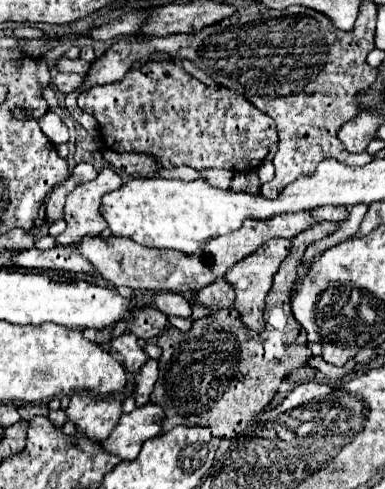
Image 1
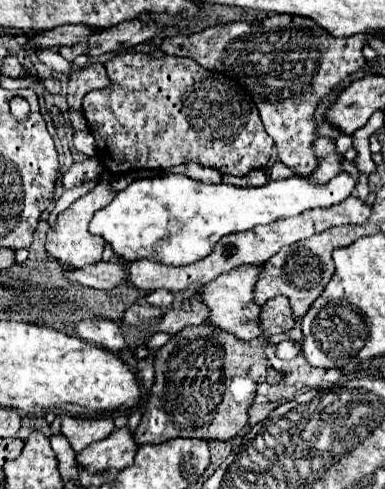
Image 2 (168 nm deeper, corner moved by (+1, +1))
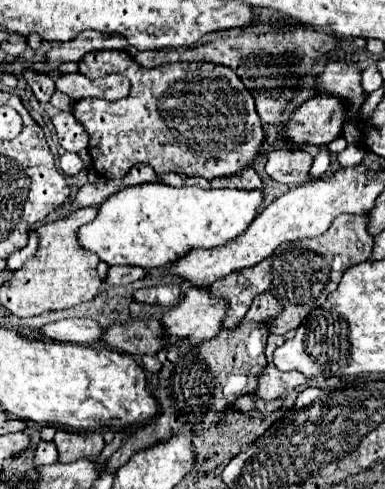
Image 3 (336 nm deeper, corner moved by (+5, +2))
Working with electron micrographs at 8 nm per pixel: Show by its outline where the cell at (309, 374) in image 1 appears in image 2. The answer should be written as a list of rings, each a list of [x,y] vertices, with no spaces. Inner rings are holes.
[[[279,382],[275,385],[262,383],[258,387],[258,395],[262,399],[268,399],[270,402],[290,401],[296,397],[297,390],[294,386],[288,386],[284,382]]]

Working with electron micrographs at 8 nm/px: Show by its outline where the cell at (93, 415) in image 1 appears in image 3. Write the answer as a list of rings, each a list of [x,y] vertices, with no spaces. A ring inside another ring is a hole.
[[[58,430],[54,436],[54,444],[58,450],[58,462],[62,462],[62,464],[76,462],[80,458],[96,460],[104,448],[102,434],[98,434],[98,432],[82,434],[82,432]]]

